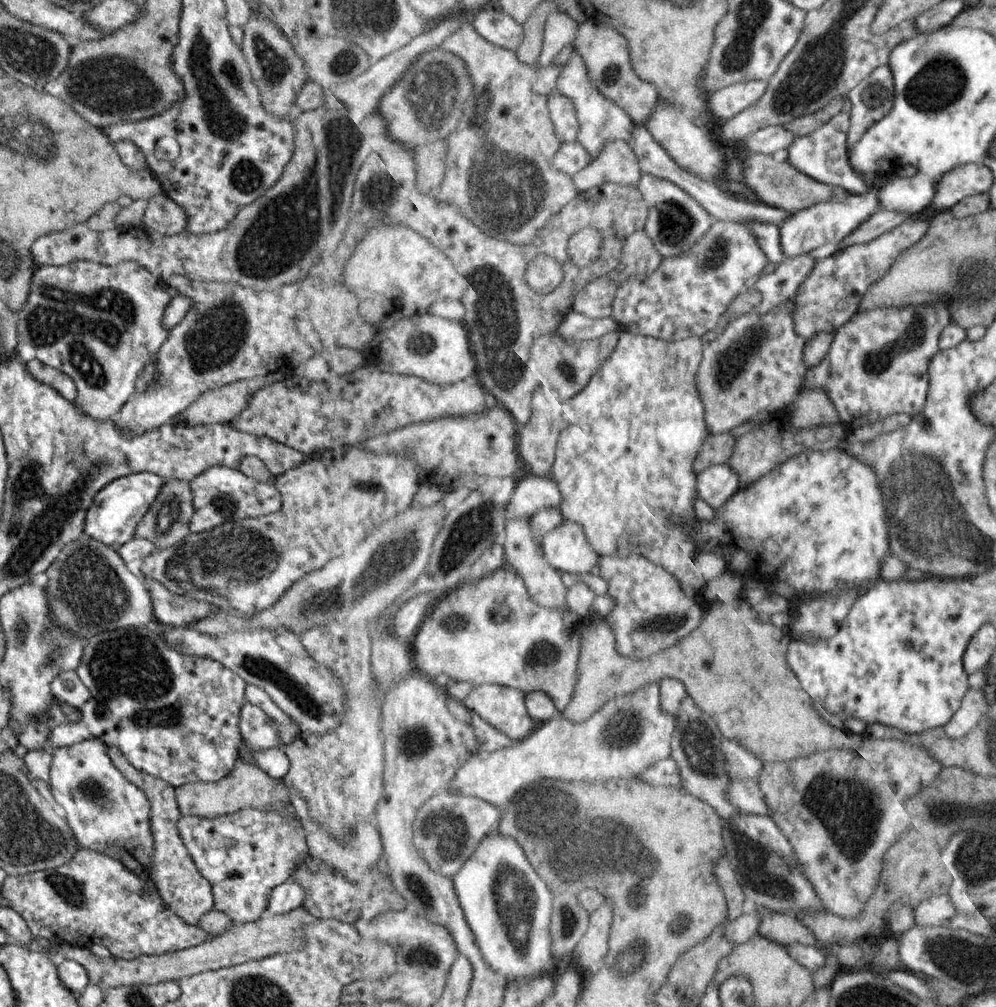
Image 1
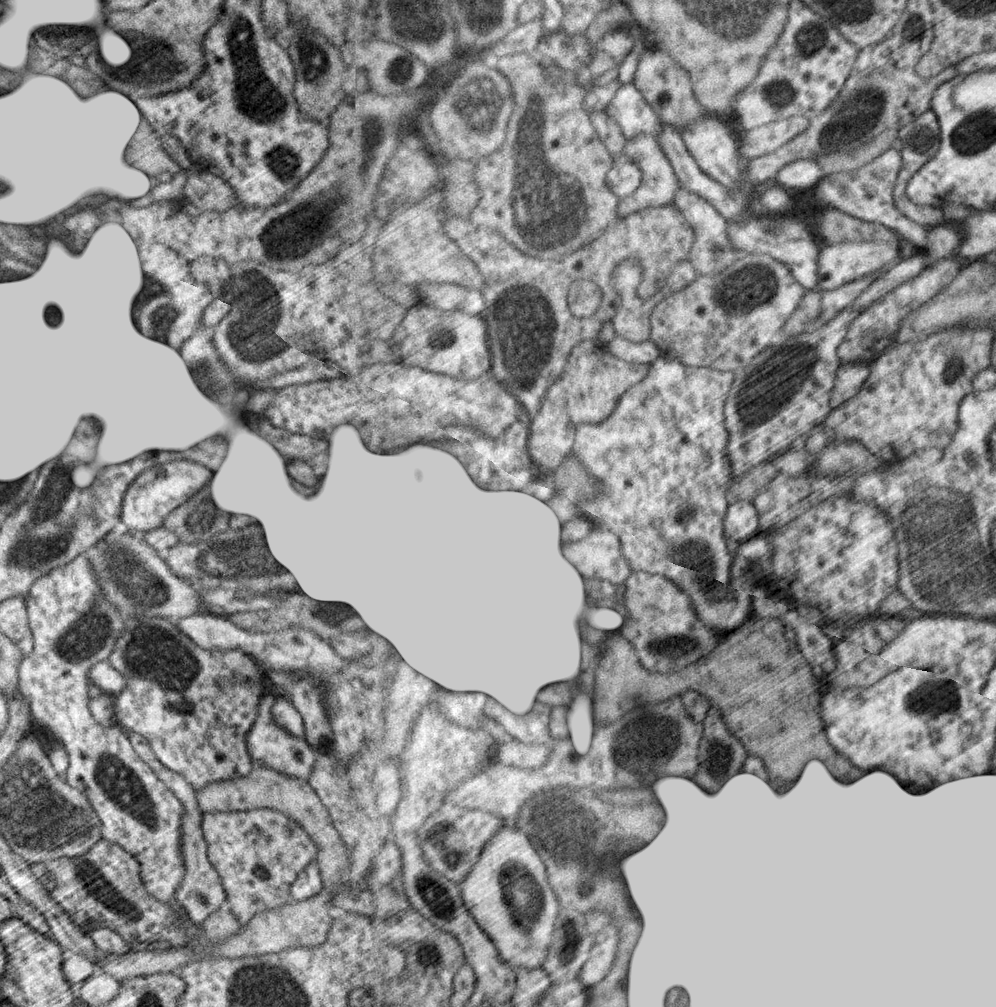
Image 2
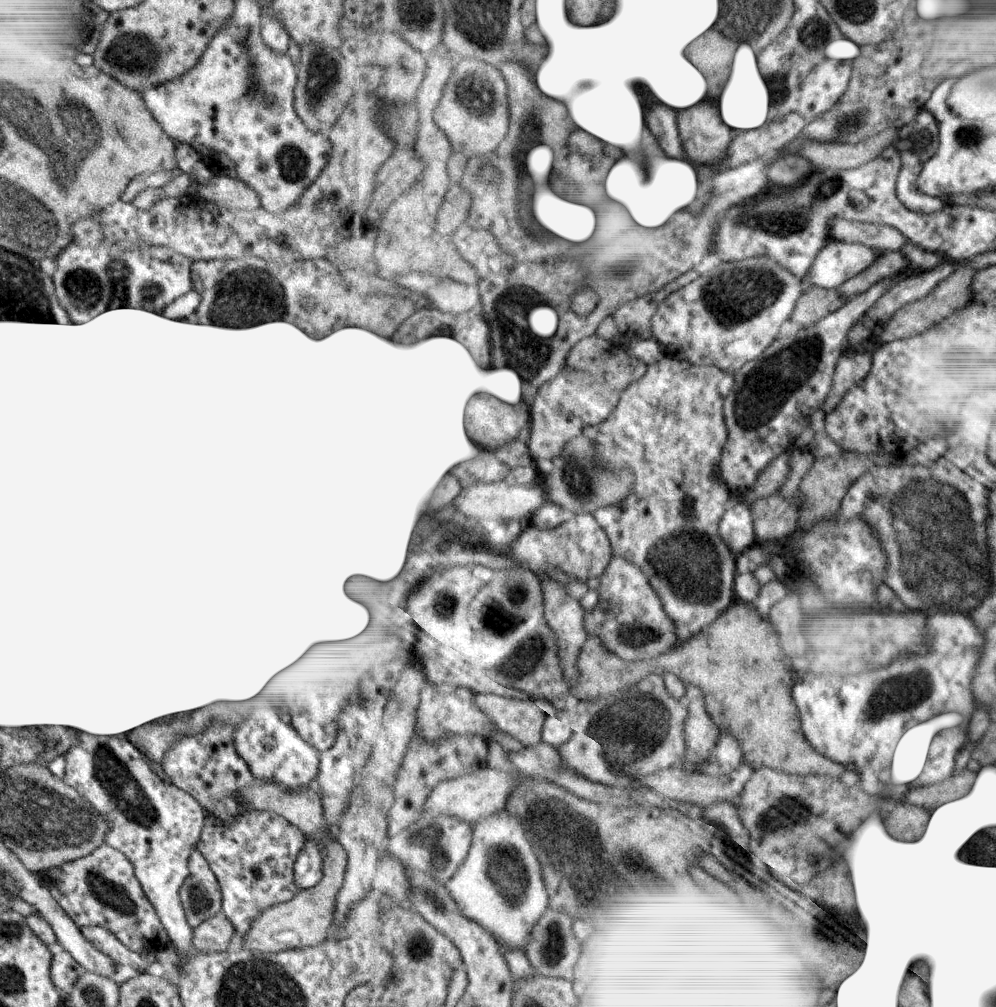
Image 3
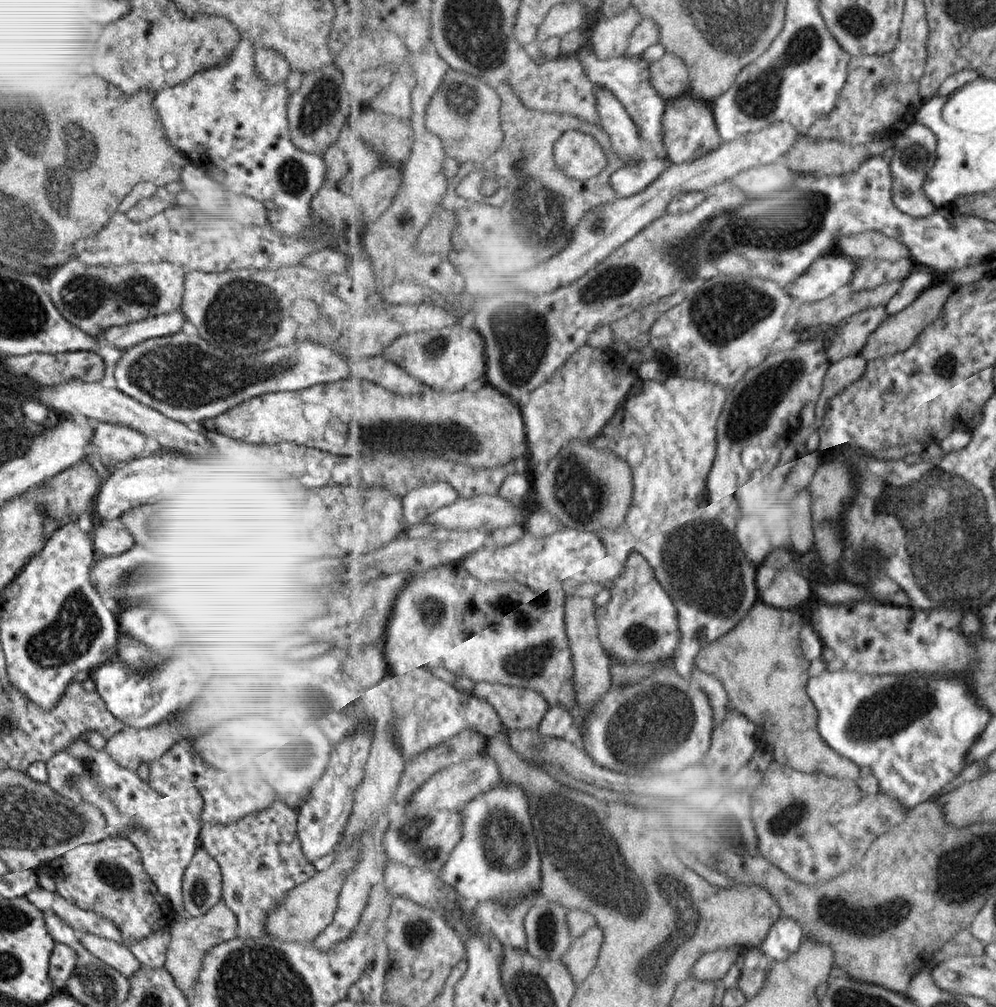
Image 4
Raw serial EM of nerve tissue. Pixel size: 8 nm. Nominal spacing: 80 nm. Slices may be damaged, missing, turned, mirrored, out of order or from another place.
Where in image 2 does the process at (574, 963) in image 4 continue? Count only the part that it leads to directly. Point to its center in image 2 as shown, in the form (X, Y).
(599, 965)

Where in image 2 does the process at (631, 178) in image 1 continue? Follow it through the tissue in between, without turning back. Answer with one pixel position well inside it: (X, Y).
(661, 184)

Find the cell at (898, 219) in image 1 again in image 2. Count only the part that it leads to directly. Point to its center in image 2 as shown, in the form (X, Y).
(789, 389)

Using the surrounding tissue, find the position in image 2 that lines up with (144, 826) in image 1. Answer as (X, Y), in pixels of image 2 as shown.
(163, 816)

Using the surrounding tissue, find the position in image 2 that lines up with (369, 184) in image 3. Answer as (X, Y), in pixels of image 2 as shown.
(366, 184)

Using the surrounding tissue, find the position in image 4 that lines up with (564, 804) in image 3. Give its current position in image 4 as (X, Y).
(569, 791)

